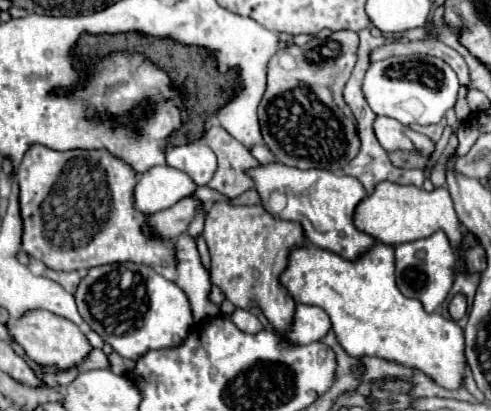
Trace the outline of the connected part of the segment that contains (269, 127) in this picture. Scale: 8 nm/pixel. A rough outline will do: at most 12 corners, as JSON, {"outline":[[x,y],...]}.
{"outline":[[358,33],[288,45],[268,65],[264,143],[342,171],[358,155],[342,97]]}

